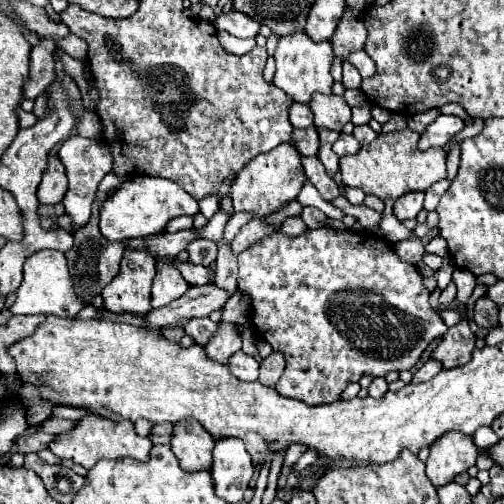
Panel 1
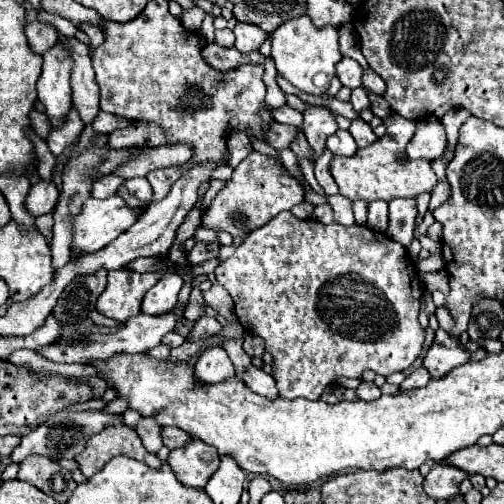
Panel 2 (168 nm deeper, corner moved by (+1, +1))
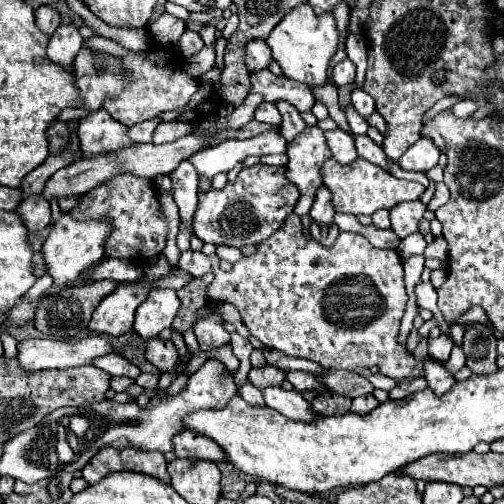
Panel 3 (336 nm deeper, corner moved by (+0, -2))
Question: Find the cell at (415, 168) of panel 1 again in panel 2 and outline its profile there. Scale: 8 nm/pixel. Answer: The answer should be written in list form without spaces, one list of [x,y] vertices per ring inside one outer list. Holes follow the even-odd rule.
[[[391,114],[385,120],[387,134],[373,144],[359,148],[353,156],[335,156],[331,162],[331,174],[339,186],[339,194],[347,196],[349,200],[393,200],[393,198],[409,198],[419,196],[423,192],[431,192],[437,184],[437,176],[431,168],[429,160],[409,160],[405,154],[405,146],[409,144],[415,133],[417,121],[407,120],[399,114]]]

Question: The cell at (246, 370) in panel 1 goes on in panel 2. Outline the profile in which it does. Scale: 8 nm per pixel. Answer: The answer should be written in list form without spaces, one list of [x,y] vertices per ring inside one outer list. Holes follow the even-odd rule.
[[[255,366],[247,368],[247,372],[243,372],[243,382],[247,384],[247,388],[267,398],[277,398],[279,394],[275,380],[269,374],[265,374],[261,368],[255,368]]]

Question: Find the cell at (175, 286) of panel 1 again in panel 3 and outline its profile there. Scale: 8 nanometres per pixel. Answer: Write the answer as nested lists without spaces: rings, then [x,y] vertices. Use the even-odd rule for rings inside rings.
[[[152,289],[136,311],[134,333],[142,339],[156,337],[162,329],[172,325],[178,307],[180,299],[174,289]]]

